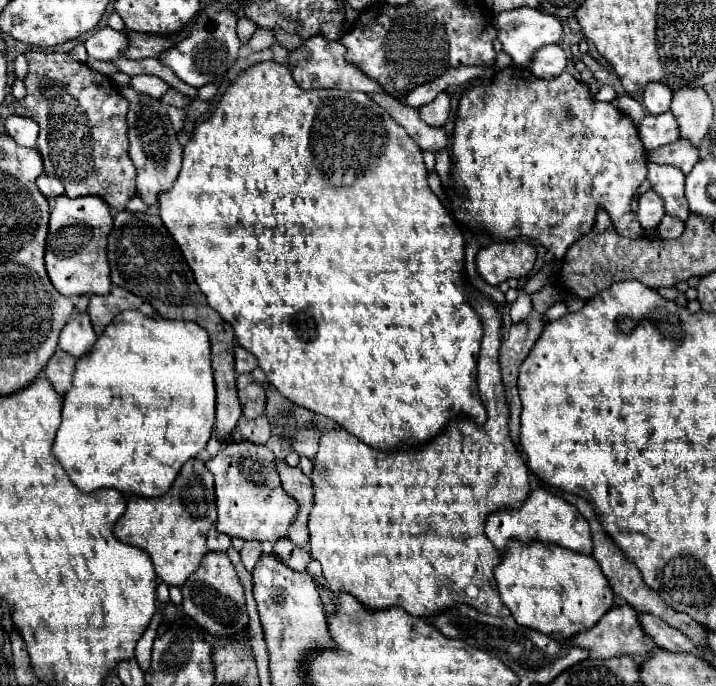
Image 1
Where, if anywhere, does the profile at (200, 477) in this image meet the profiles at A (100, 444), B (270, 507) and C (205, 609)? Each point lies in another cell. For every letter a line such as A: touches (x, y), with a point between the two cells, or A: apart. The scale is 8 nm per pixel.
A: touches (170, 485)
B: touches (213, 491)
C: touches (195, 570)

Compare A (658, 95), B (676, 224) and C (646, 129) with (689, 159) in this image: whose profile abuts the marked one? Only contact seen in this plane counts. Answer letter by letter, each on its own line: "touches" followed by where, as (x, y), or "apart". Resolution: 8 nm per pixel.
A: apart
B: apart
C: touches (663, 144)

